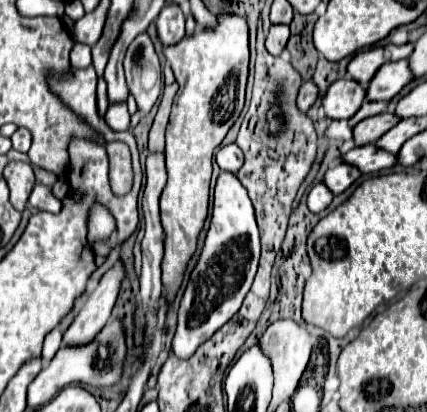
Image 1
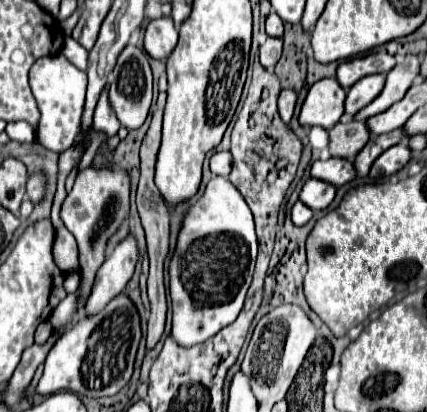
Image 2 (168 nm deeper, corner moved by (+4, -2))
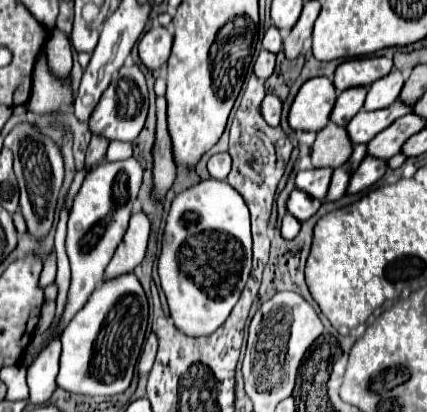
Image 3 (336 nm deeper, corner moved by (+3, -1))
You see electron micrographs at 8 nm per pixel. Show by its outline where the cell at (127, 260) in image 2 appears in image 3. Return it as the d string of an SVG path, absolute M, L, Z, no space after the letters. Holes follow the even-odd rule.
M136 213L130 219L128 231L122 239L122 243L116 247L116 253L112 261L108 263L104 271L104 279L116 279L120 275L126 275L134 271L136 265L142 263L144 253L146 253L146 243L148 243L148 233L150 233L150 221L144 213Z

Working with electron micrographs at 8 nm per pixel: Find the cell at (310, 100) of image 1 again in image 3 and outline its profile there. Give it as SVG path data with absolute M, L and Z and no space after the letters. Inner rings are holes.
M268 93L262 103L262 115L270 125L280 125L280 113L282 113L282 99Z

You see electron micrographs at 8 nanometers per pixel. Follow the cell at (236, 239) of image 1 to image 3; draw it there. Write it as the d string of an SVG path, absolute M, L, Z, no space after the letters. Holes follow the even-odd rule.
M206 179L180 193L170 207L166 219L166 231L162 241L162 253L158 259L160 283L168 299L170 317L178 331L188 337L212 335L230 315L252 271L252 233L250 211L240 193L226 181Z

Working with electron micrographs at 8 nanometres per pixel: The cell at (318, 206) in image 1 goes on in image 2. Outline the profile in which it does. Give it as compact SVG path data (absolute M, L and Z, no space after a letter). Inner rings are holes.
M295 202L291 208L291 220L295 226L305 226L311 220L313 212L309 208L305 208L301 202Z

